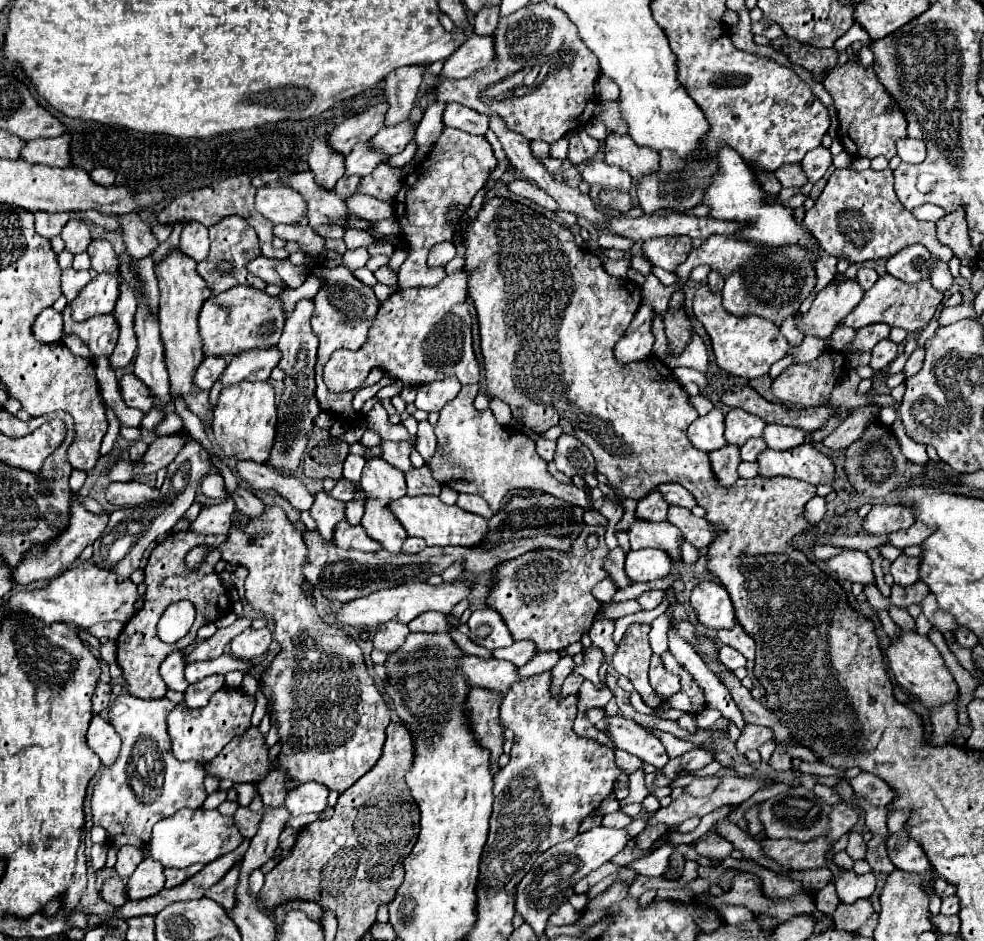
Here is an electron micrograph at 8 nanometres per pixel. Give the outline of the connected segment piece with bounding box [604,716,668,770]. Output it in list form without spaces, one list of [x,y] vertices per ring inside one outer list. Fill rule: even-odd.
[[[604,716],[604,720],[610,722],[610,730],[606,732],[612,736],[618,748],[638,756],[644,764],[652,764],[656,770],[666,766],[666,748],[654,734],[648,734],[644,728],[622,716]]]

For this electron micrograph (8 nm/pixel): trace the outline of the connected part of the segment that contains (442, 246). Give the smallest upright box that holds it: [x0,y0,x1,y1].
[428,242,456,266]

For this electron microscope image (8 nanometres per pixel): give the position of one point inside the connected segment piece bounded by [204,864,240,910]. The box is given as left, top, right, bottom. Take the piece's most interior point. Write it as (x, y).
(223, 892)

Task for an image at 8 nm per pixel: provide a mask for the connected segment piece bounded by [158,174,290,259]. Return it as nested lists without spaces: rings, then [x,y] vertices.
[[[242,174],[242,176],[232,176],[232,178],[224,178],[224,180],[220,180],[220,182],[212,184],[212,186],[208,186],[208,188],[192,190],[192,192],[188,192],[188,194],[178,196],[176,200],[172,200],[170,206],[166,206],[166,208],[158,214],[158,222],[160,222],[160,224],[176,224],[176,222],[182,222],[182,224],[184,224],[184,222],[196,220],[196,222],[200,222],[202,226],[210,228],[210,226],[218,224],[218,220],[222,220],[222,218],[226,218],[226,216],[238,214],[238,216],[242,216],[242,218],[256,230],[256,234],[258,234],[258,238],[260,238],[260,244],[262,244],[262,254],[266,254],[270,259],[286,259],[290,256],[286,250],[278,250],[278,252],[276,252],[276,250],[272,248],[272,238],[274,238],[274,236],[272,236],[272,224],[270,224],[270,220],[266,220],[262,214],[256,212],[256,208],[254,208],[254,192],[256,192],[256,188],[252,186],[250,176],[246,176],[246,174]]]

